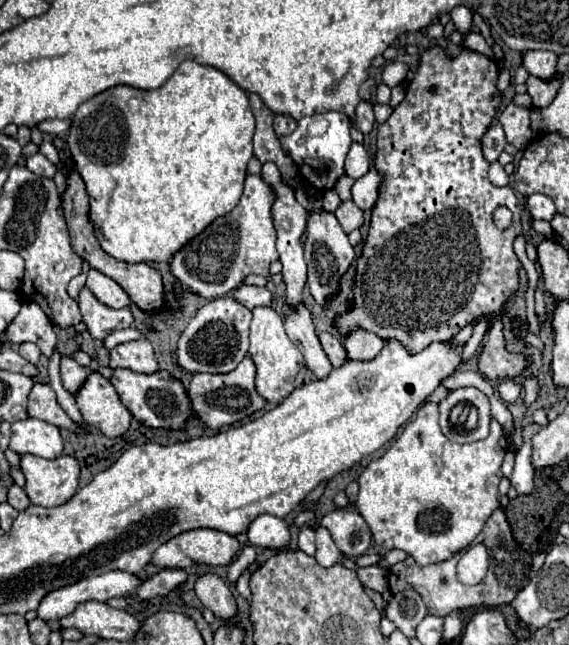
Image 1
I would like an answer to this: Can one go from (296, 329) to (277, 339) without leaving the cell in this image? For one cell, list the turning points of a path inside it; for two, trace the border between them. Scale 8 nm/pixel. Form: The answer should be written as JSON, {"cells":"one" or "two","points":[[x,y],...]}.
{"cells":"two","points":[[281,311],[284,316],[285,331],[289,339],[301,351],[303,362],[306,364],[309,373]]}

